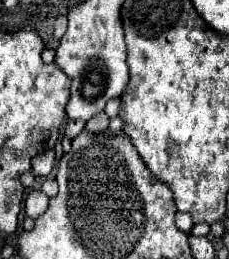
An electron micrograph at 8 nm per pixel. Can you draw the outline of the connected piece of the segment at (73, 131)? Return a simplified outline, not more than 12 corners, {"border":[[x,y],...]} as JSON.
{"border":[[70,119],[66,123],[68,139],[74,139],[76,135],[84,131],[86,121],[82,119]]}

